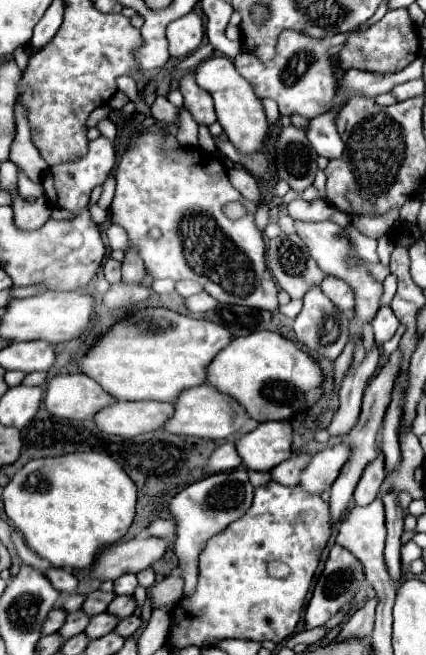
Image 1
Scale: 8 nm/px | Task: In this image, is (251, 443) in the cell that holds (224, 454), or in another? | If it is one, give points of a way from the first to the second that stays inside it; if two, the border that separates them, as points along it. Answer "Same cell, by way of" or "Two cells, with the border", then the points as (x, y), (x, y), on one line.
Two cells, with the border (235, 439), (237, 453), (239, 453), (241, 459), (243, 460), (243, 467)

